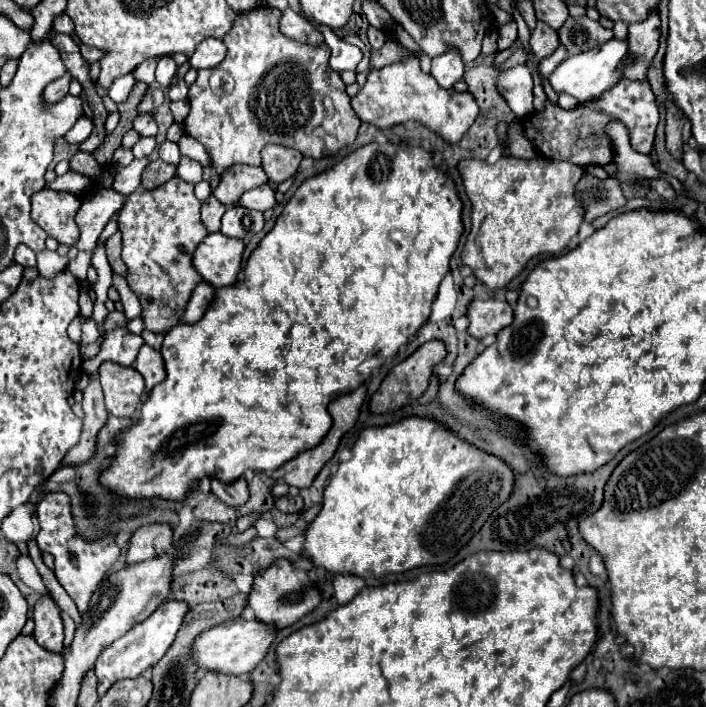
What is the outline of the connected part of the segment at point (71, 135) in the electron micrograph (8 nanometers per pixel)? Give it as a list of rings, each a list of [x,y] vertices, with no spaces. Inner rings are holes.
[[[80,115],[78,121],[76,121],[76,125],[64,135],[64,139],[66,139],[68,143],[82,143],[82,141],[88,139],[90,131],[92,131],[92,123],[90,123],[90,119],[88,119],[86,115]]]

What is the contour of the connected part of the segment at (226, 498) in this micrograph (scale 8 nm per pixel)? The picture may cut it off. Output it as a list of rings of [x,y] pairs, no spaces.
[[[242,477],[240,481],[232,483],[232,485],[220,485],[220,481],[212,481],[212,493],[222,501],[226,503],[228,507],[240,507],[248,501],[248,483],[246,479]]]

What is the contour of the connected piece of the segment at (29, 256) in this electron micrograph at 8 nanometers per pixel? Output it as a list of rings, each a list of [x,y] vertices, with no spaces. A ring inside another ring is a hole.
[[[18,245],[14,261],[20,263],[22,267],[36,267],[36,253],[26,245]]]

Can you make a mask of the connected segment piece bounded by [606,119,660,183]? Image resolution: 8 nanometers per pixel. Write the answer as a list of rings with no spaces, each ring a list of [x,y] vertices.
[[[610,119],[606,125],[606,133],[612,139],[614,149],[614,161],[618,163],[618,179],[622,183],[634,183],[636,179],[652,179],[660,177],[660,173],[654,169],[648,155],[640,155],[630,147],[628,129],[624,123]]]

